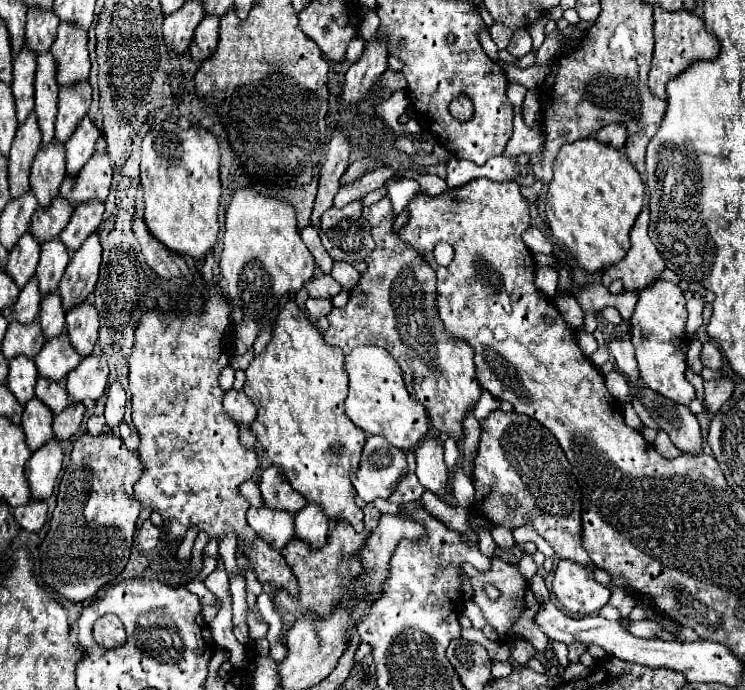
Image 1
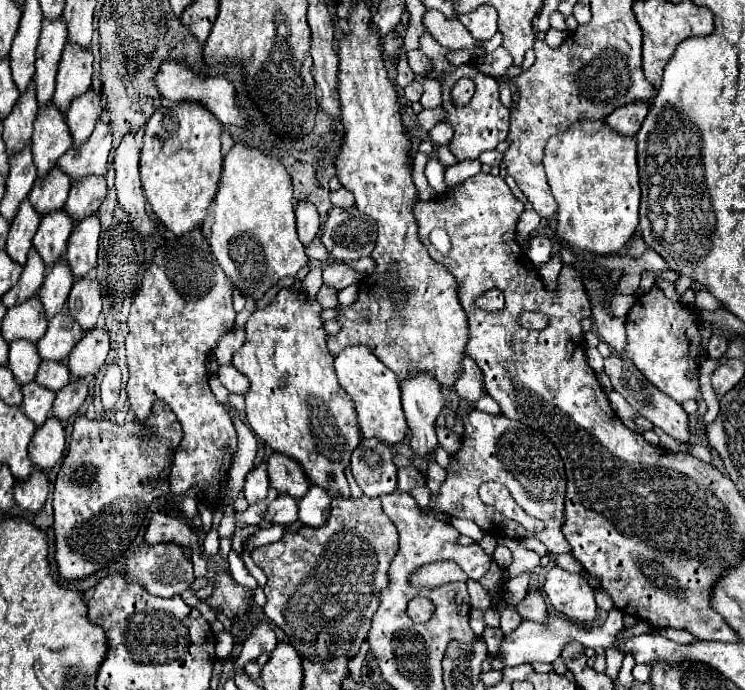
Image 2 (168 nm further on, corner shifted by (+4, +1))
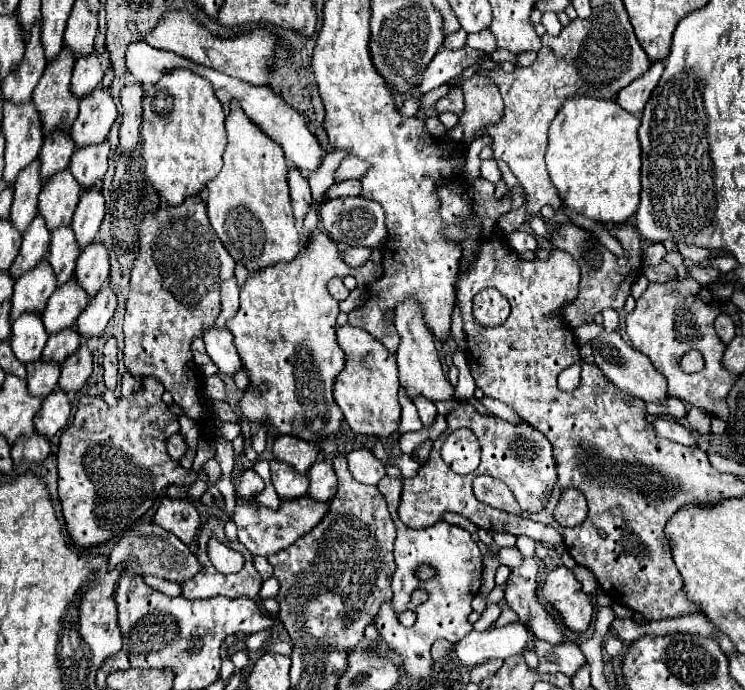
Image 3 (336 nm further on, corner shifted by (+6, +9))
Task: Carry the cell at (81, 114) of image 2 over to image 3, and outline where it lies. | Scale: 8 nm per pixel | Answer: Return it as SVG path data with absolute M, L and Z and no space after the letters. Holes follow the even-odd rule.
M106 50L90 54L80 54L74 64L74 76L72 76L72 92L78 98L84 98L92 88L96 88L102 82L102 76L106 68L110 66L110 54Z

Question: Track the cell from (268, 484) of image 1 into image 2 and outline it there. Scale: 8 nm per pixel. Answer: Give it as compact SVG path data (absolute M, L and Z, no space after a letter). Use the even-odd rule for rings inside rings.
M276 452L268 458L268 478L270 478L270 486L278 494L288 494L296 500L300 500L310 488L300 466L296 466L296 462Z

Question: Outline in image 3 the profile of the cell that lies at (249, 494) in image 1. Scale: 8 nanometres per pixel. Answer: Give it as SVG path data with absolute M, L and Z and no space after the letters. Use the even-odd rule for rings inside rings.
M250 468L244 470L240 482L236 484L236 508L234 508L234 523L238 526L238 540L256 556L270 556L278 550L290 546L304 534L308 534L330 510L328 502L318 502L308 496L300 496L296 500L280 500L277 512L264 508L256 502L256 496L264 490L264 480Z

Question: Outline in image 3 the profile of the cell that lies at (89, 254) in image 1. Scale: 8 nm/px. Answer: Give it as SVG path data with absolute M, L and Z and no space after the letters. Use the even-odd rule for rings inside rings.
M90 186L82 190L78 208L72 218L72 230L80 246L88 246L98 234L98 228L104 220L104 196L98 186Z

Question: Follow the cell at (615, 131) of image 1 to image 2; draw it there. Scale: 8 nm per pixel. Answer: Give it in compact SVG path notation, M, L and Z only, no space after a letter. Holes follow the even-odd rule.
M628 104L620 110L614 110L604 122L622 136L636 136L644 118L648 114L646 104Z

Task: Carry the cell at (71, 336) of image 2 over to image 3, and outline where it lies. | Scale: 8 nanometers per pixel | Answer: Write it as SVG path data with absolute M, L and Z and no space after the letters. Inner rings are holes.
M72 276L66 284L54 290L50 302L46 304L46 310L42 312L46 330L54 334L54 330L64 330L72 326L78 314L82 314L82 310L86 308L86 304L88 304L88 294Z

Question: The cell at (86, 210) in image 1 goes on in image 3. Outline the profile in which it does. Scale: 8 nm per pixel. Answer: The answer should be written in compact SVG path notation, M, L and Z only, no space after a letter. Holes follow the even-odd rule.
M108 140L74 150L70 158L70 172L82 184L82 188L100 184L108 168L108 154L110 154Z

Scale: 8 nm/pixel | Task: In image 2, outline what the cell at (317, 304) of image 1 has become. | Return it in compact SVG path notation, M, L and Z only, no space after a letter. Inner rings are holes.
M322 286L318 296L316 296L316 302L322 306L322 308L336 308L338 306L338 300L336 300L336 290L330 288L330 286Z

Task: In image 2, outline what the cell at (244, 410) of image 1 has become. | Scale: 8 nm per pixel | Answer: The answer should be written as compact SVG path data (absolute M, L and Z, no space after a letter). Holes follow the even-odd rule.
M220 366L218 368L218 378L222 382L222 386L232 392L232 394L240 394L244 396L250 388L250 382L242 378L242 374L238 370L234 370L234 366Z

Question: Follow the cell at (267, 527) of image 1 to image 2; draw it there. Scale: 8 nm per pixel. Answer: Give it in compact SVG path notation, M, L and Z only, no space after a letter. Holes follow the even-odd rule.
M286 494L278 496L276 500L272 500L268 504L264 520L270 522L270 524L280 524L284 528L290 526L290 524L294 524L298 520L298 516L296 516L296 500L290 498L290 496L286 496Z

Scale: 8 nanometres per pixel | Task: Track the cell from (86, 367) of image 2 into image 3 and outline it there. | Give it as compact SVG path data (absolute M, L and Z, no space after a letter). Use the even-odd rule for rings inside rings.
M110 284L102 286L100 292L88 300L86 310L78 316L76 326L78 326L78 332L82 334L82 338L102 336L116 306L118 306L118 300L116 300L114 288Z

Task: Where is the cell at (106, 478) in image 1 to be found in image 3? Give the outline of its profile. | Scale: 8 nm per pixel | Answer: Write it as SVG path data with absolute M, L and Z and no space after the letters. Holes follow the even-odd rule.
M142 378L142 388L130 398L120 398L114 406L108 406L102 396L82 396L78 410L60 438L58 450L58 496L62 502L62 512L66 520L68 534L80 546L96 546L106 542L112 536L122 534L136 520L148 512L154 504L154 498L166 486L184 486L188 488L196 480L194 470L184 470L166 454L166 438L180 432L178 416L162 402L164 386L158 378Z

